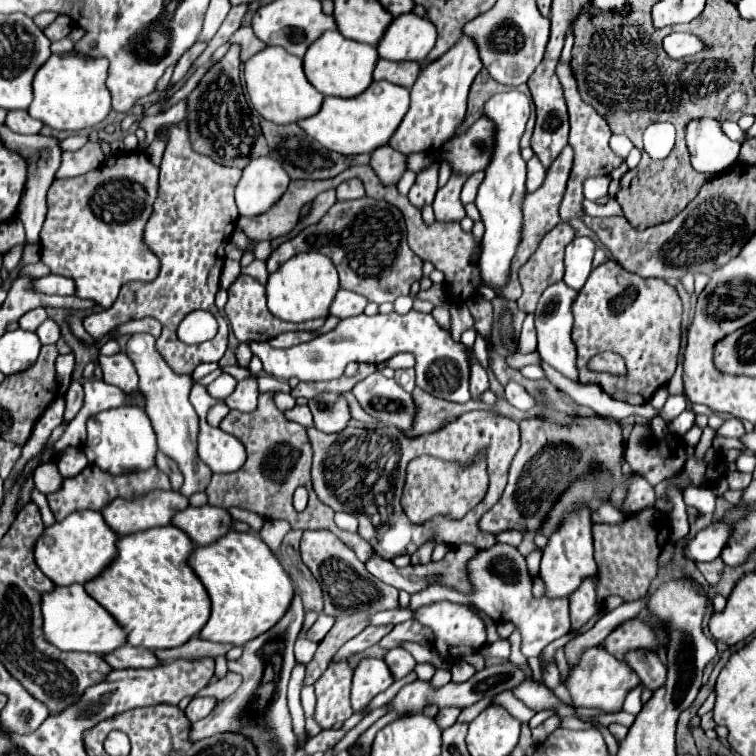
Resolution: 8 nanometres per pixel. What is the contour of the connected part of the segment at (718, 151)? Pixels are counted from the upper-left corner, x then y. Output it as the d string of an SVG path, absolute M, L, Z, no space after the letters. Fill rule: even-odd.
M696 119L688 123L686 143L692 167L702 173L718 173L738 159L740 143L728 139L718 119Z

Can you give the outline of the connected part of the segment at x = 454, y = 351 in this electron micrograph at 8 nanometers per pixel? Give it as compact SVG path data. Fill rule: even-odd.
M408 311L406 315L356 315L342 319L336 329L330 333L318 335L308 343L300 343L288 349L274 349L268 343L252 343L252 353L262 359L264 371L280 379L300 379L300 381L330 381L338 379L344 373L344 367L352 361L380 365L398 353L412 353L416 357L416 385L426 393L466 403L468 401L468 383L470 383L470 359L472 349L462 341L454 341L444 327L436 323L429 313Z

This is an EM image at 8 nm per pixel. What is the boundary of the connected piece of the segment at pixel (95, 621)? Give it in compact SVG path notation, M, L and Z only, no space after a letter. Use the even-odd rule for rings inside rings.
M66 585L56 587L50 593L44 593L42 615L44 615L44 637L60 651L94 653L104 657L126 645L128 631L104 607L100 607L100 603L96 603L86 593L84 585Z

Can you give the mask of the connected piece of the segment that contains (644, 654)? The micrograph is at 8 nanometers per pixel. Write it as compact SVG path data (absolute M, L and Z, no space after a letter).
M630 649L630 651L624 653L624 661L640 675L644 687L654 691L656 687L660 687L660 683L664 683L666 667L654 651L650 651L650 649Z

